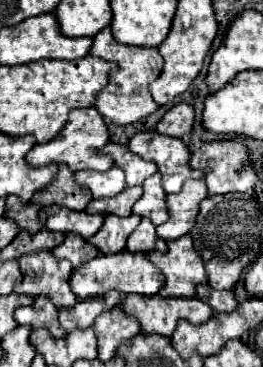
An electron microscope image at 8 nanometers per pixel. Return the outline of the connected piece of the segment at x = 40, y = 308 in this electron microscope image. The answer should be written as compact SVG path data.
M38 297L32 305L34 309L34 321L32 321L32 327L46 327L52 337L62 337L64 329L60 329L60 321L58 321L58 311L56 311L56 305L52 305L48 301L48 297Z

